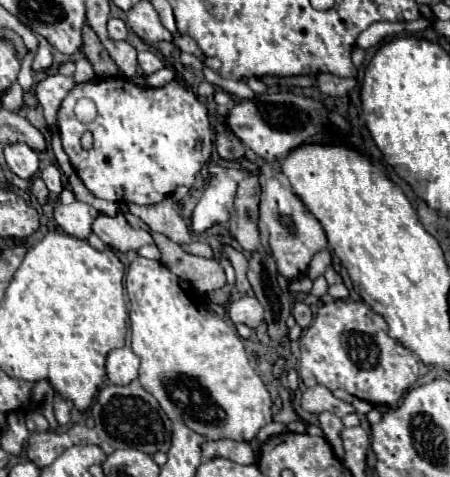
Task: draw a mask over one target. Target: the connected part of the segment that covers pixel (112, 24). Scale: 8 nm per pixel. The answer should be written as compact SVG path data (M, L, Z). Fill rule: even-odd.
M110 18L108 20L108 32L110 32L110 36L114 40L126 40L126 36L128 36L126 24L122 20L118 20L118 18Z

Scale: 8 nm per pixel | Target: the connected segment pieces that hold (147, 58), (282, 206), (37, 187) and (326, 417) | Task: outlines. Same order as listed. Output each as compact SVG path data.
M148 50L138 54L138 62L140 62L140 68L142 68L142 72L144 72L144 74L154 74L156 70L164 68L162 58L160 58L160 56L156 56L154 52L148 52Z
M276 178L262 182L258 227L261 228L263 224L270 232L270 248L278 264L278 272L288 280L306 274L310 258L326 248L326 234L322 224L310 214L310 210L302 204L298 196L286 186L282 186Z
M34 178L32 182L30 182L30 188L32 188L32 192L34 192L34 196L36 196L36 200L40 202L40 204L46 204L48 202L48 188L46 188L46 184L42 182L42 178Z
M322 412L320 416L318 416L318 420L320 420L320 428L324 430L324 434L330 438L330 442L332 442L332 446L334 446L334 452L338 454L338 458L342 458L342 440L340 440L340 430L344 428L342 426L342 420L336 416L336 414L332 414L332 412Z

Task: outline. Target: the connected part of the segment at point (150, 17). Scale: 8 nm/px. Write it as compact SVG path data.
M150 2L134 4L128 10L126 22L148 44L170 41L173 38L173 34L162 26L162 22L158 18L158 12L154 10L154 6Z

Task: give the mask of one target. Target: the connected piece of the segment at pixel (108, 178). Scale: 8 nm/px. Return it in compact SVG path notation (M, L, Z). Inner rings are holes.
M94 80L88 84L80 84L64 98L58 112L58 130L62 136L64 152L70 156L74 172L80 176L84 186L98 198L104 200L122 200L134 204L156 204L170 196L176 186L192 188L196 182L196 174L210 160L212 154L212 128L208 120L208 110L198 102L196 94L180 82L172 80L164 88L140 88L128 80ZM80 98L94 98L98 106L98 118L90 124L82 124L74 116L74 104ZM90 130L94 136L94 148L84 150L80 146L80 136Z

